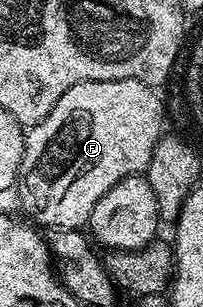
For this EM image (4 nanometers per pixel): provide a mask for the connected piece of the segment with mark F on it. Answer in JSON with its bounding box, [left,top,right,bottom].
[17,80,164,227]

